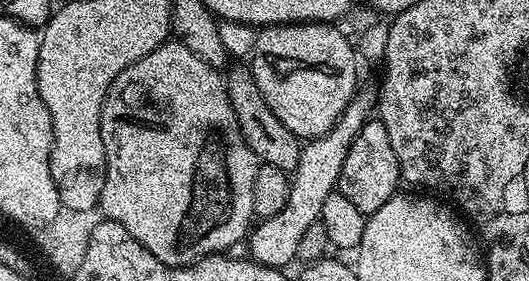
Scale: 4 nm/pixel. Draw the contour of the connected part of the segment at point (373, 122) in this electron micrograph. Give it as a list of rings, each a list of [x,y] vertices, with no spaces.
[[[378,117],[368,118],[364,127],[359,130],[353,145],[349,145],[349,153],[345,157],[345,165],[341,169],[338,191],[365,216],[373,214],[385,201],[389,201],[401,187],[401,176],[397,165],[397,153],[393,153],[393,145],[389,142],[389,133]]]

